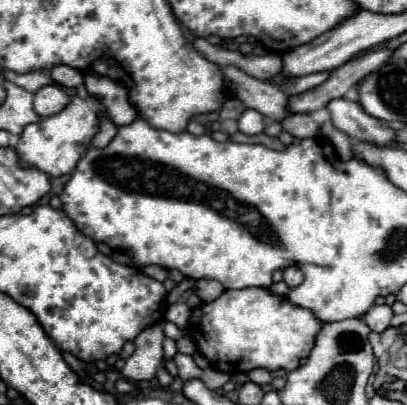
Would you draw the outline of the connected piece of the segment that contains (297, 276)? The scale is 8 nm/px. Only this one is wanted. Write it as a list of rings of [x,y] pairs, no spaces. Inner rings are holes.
[[[290,265],[284,269],[284,283],[292,289],[292,287],[298,287],[300,283],[304,281],[304,275],[302,271],[296,267],[296,265]]]

